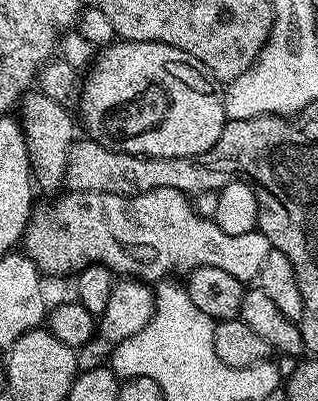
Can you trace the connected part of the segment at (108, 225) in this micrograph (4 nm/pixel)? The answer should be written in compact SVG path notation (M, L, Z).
M157 189L140 195L68 190L50 201L52 203L48 207L36 206L32 210L31 219L23 230L21 240L22 250L44 276L67 275L70 271L78 273L94 263L105 265L116 276L134 277L142 281L175 277L178 276L178 271L190 273L198 267L216 267L236 273L258 273L265 257L269 257L273 249L266 234L258 229L230 235L215 224L214 218L202 219L191 204L194 202L177 189Z

